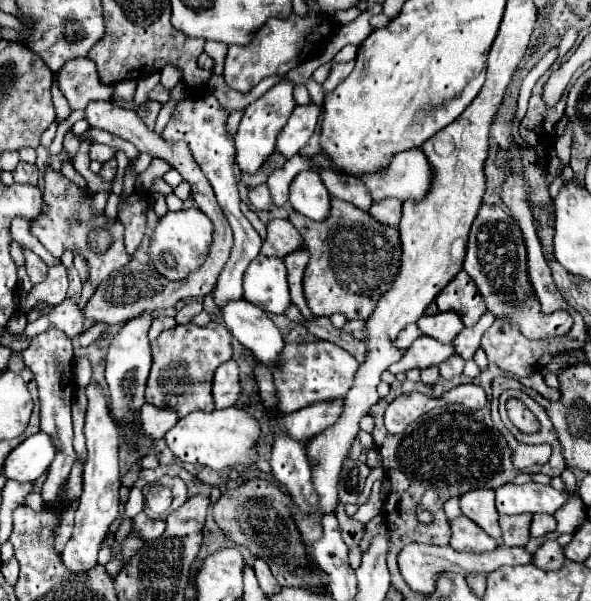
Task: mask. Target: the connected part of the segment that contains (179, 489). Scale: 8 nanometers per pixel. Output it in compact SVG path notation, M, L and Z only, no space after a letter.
M174 477L172 495L174 495L174 501L172 501L170 509L168 509L164 515L156 515L156 513L146 513L146 515L148 515L148 517L152 517L152 519L158 519L158 517L166 517L170 511L174 511L174 509L178 509L180 505L184 505L184 501L186 501L188 497L186 497L186 483L184 483L180 477Z

